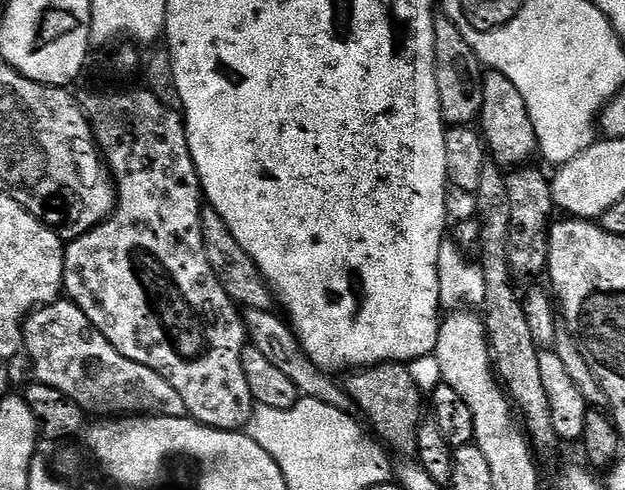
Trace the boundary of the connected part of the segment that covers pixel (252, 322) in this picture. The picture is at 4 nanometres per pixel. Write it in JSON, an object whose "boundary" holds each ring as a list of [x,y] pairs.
{"boundary":[[[247,307],[244,311],[244,322],[249,346],[260,349],[260,353],[269,363],[276,365],[276,369],[280,369],[280,373],[285,373],[288,376],[288,381],[292,381],[292,385],[296,385],[299,396],[324,401],[324,405],[332,405],[332,409],[337,411],[353,412],[355,410],[356,405],[350,400],[345,386],[339,380],[337,383],[334,380],[337,378],[333,374],[321,371],[307,358],[298,339],[294,336],[293,328],[277,310],[265,311],[264,309]]]}

